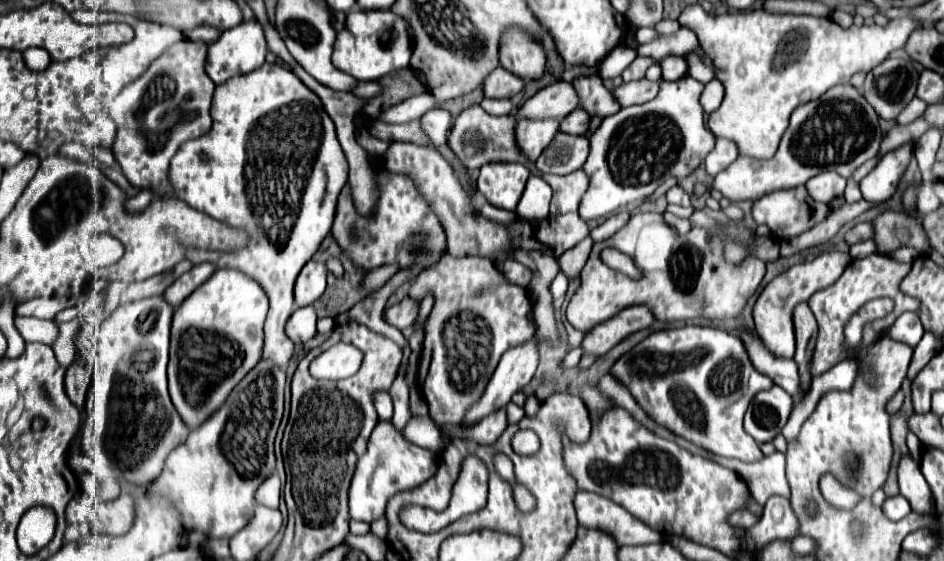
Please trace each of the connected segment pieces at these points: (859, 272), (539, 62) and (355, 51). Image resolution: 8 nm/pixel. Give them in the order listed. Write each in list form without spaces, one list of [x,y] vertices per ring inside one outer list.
[[[870,255],[866,259],[854,259],[836,283],[832,283],[830,287],[826,287],[826,289],[822,289],[822,291],[818,291],[810,297],[810,309],[812,309],[812,313],[818,321],[818,327],[820,327],[818,341],[816,341],[816,351],[814,351],[812,365],[810,365],[812,375],[822,375],[824,371],[832,369],[836,363],[840,363],[846,357],[844,325],[864,303],[868,303],[872,299],[878,299],[878,297],[890,297],[896,303],[894,311],[888,317],[878,321],[878,337],[888,325],[894,323],[894,319],[898,315],[902,315],[906,311],[918,311],[920,303],[916,303],[916,299],[912,299],[912,297],[908,297],[900,291],[900,281],[908,275],[908,269],[910,269],[908,263],[898,263],[898,261],[892,261],[884,255]]]
[[[508,29],[502,37],[500,65],[524,81],[538,81],[544,75],[546,55],[542,45],[522,29]]]
[[[352,9],[346,13],[344,29],[338,31],[332,63],[336,69],[356,77],[358,81],[378,81],[394,69],[408,67],[412,55],[412,29],[402,17],[396,17],[390,9],[362,11]]]

